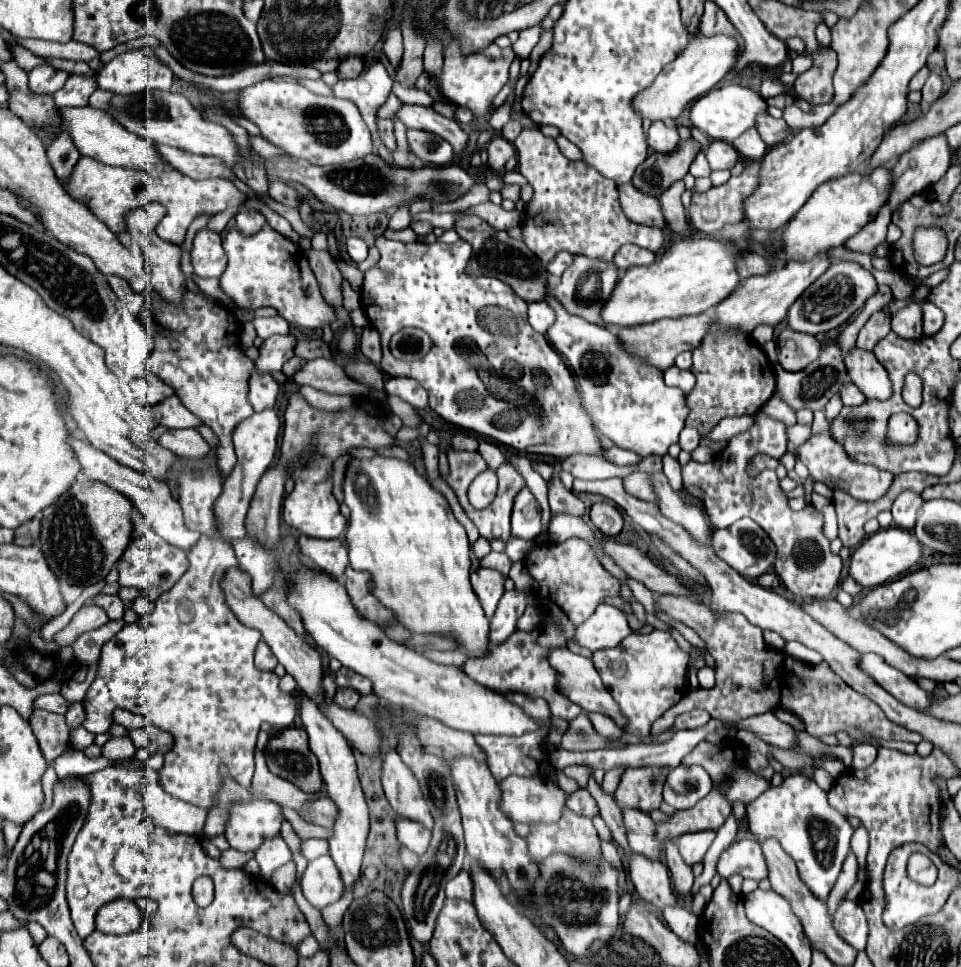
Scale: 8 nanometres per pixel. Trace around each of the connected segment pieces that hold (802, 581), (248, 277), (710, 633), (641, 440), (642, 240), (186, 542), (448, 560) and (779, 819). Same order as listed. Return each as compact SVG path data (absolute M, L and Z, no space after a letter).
M760 411L754 415L752 427L744 433L734 435L728 441L728 447L722 453L718 453L712 463L686 463L682 467L684 487L698 485L704 489L704 507L712 527L718 527L718 511L726 511L732 523L742 517L752 517L772 537L778 549L774 569L790 593L800 595L802 599L832 597L834 589L840 583L842 561L838 555L830 553L830 541L822 535L822 515L816 509L792 511L786 503L782 489L778 487L778 477L774 471L764 469L758 475L746 473L746 467L756 455L762 453L768 457L782 457L782 453L786 453L786 445L786 425Z
M268 223L254 235L244 235L236 225L224 233L228 267L220 277L220 289L238 307L274 307L290 325L316 329L334 321L332 307L320 295L316 277L298 245L276 233Z
M654 595L654 603L668 617L688 625L706 641L708 653L716 661L716 685L710 691L685 693L676 707L672 707L652 725L652 735L658 735L660 731L672 727L674 717L678 713L690 711L694 707L706 709L714 719L724 721L726 727L732 727L736 721L742 721L746 717L784 707L796 713L804 721L806 731L812 731L814 737L832 735L836 731L848 731L848 735L854 739L864 737L864 733L882 739L922 739L918 733L912 733L888 721L876 703L868 701L868 697L848 687L836 673L828 669L826 661L814 667L786 657L786 653L782 651L772 651L762 639L762 629L752 625L744 615L726 613L724 617L714 619L710 609L690 601L688 597L678 595Z
M550 295L546 301L556 311L556 323L548 329L546 337L576 375L582 407L590 415L594 429L612 439L618 447L634 451L640 457L666 455L668 447L678 443L678 435L688 417L684 391L666 387L664 373L628 353L620 345L620 339L608 329L564 313L562 305Z
M540 129L522 131L514 141L514 147L518 151L518 171L534 187L534 195L526 203L524 221L520 223L522 239L544 263L550 263L560 251L612 263L616 251L626 243L634 243L654 253L662 249L666 237L662 227L630 221L620 209L616 183L600 177L600 173L594 173L594 169L588 169L582 161L566 159L556 141L544 137Z
M76 435L68 437L70 447L74 449L74 453L78 455L80 467L82 467L82 475L86 475L92 481L102 481L106 485L110 485L112 489L124 493L140 511L140 515L148 521L148 525L160 535L164 537L164 541L168 541L174 547L180 547L184 551L190 551L198 539L198 533L192 533L190 529L186 529L184 525L184 517L182 517L182 509L178 505L178 501L172 497L172 493L168 491L168 485L164 481L158 481L154 477L148 477L144 473L138 473L126 465L120 465L116 459L108 457L106 453L102 453L100 449L96 449L92 443L88 443L86 439L78 439Z
M374 455L372 459L350 459L350 463L346 467L342 491L344 491L344 503L350 509L350 523L348 523L348 529L346 529L350 565L356 571L370 571L372 573L374 593L384 603L384 607L392 609L396 613L398 621L402 625L406 625L410 631L414 631L414 633L450 633L466 649L468 657L482 657L484 653L488 653L488 619L484 617L484 611L480 609L480 603L476 601L476 597L472 593L472 587L470 587L470 573L468 573L470 571L470 545L468 545L468 535L466 535L464 527L452 515L446 497L440 491L432 489L430 483L416 473L416 469L414 469L414 465L410 461L402 461L402 459L396 459L396 457L382 457L382 455Z
M792 773L780 787L770 787L748 805L748 823L752 835L762 841L774 837L784 851L796 861L802 881L818 899L828 899L844 857L850 851L852 827L844 815L836 813L826 801L826 791L820 789L808 775Z

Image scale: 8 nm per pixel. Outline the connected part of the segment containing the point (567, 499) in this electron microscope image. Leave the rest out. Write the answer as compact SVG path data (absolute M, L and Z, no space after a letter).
M558 477L548 483L548 499L552 513L572 513L580 517L586 511L584 503L572 491L568 491Z

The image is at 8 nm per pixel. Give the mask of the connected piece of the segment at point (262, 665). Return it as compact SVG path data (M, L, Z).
M260 641L258 643L258 649L256 649L256 667L258 669L264 669L264 671L272 671L276 665L278 665L278 661L272 655L270 647L264 641Z

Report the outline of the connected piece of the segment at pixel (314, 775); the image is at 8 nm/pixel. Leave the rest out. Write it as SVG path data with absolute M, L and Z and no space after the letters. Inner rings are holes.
M288 727L276 731L264 751L268 769L294 783L298 789L310 795L318 795L324 789L320 765L316 755L308 747L308 735L304 729Z

